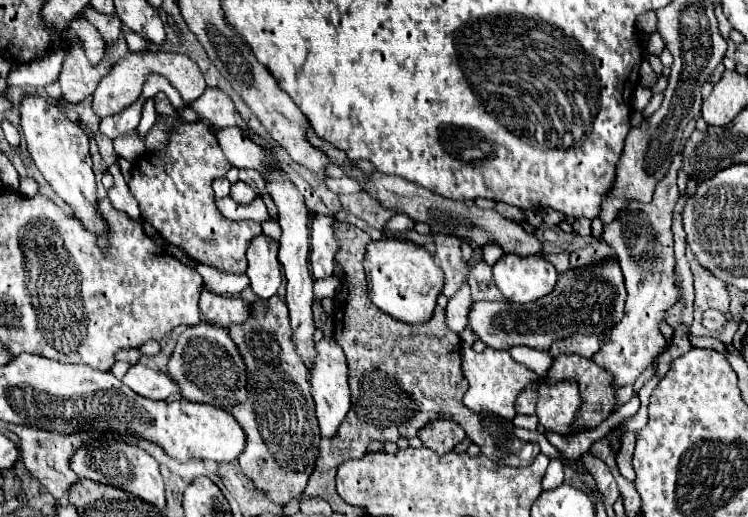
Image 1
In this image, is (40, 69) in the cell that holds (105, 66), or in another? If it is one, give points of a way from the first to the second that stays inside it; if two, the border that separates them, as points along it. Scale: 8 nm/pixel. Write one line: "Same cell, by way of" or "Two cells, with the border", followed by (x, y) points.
Two cells, with the border (58, 83), (60, 73), (62, 70), (62, 65), (66, 58), (67, 48)

